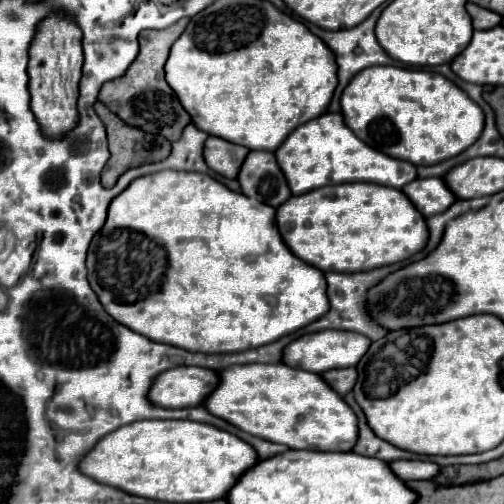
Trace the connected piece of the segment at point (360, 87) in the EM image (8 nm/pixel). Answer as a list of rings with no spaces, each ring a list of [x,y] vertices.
[[[368,66],[342,92],[342,116],[350,130],[374,150],[416,166],[438,164],[460,154],[482,132],[482,110],[442,74],[402,66]]]

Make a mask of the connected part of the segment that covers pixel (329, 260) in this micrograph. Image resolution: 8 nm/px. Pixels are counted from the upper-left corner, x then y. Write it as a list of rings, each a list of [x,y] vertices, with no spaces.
[[[354,182],[292,196],[276,210],[276,226],[294,256],[322,272],[358,272],[408,260],[426,246],[428,226],[402,190]]]

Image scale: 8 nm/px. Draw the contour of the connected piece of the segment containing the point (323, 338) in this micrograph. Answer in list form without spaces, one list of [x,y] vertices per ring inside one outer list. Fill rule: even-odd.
[[[324,330],[324,332],[314,332],[314,334],[304,334],[296,340],[292,340],[282,354],[282,362],[286,362],[292,368],[308,370],[314,374],[322,374],[332,368],[348,368],[356,366],[360,358],[366,354],[368,346],[372,344],[370,338],[358,334],[358,332],[338,332],[338,330]]]

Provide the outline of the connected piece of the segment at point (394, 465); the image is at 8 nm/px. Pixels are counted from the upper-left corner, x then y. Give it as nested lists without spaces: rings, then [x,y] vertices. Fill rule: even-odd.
[[[392,460],[388,462],[390,470],[404,482],[408,480],[428,480],[438,474],[438,466],[432,462],[422,462],[422,460]]]

